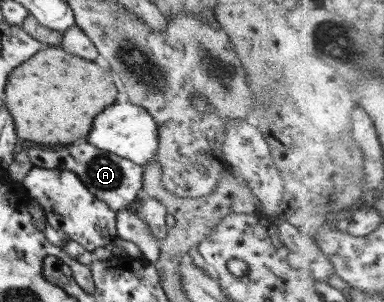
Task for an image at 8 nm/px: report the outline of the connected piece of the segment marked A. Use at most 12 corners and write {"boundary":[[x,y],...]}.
{"boundary":[[81,139],[28,148],[34,167],[73,172],[114,212],[137,199],[142,167]]}

